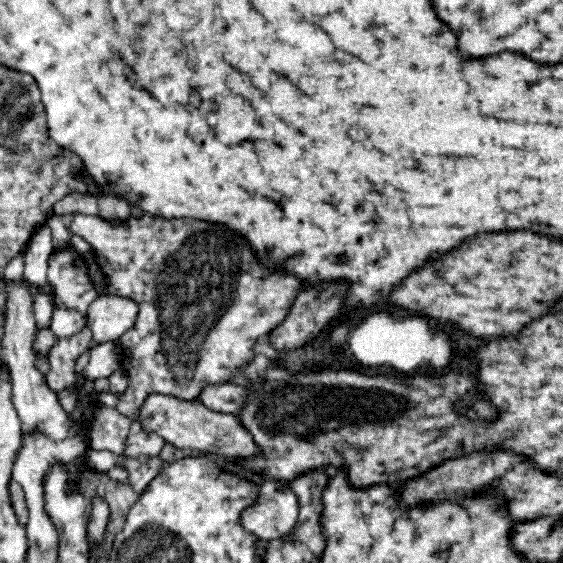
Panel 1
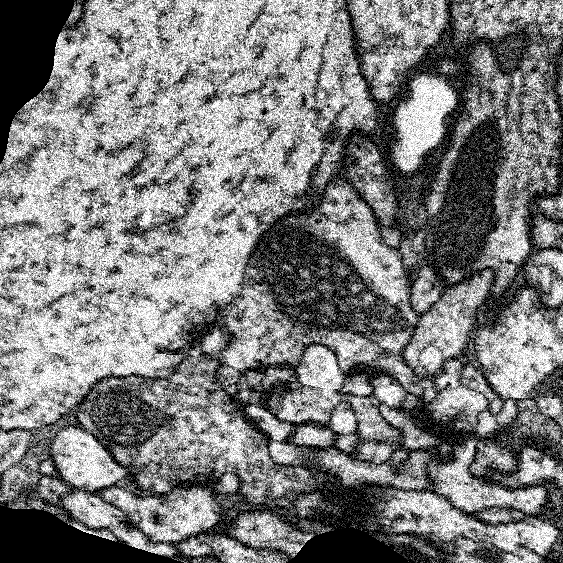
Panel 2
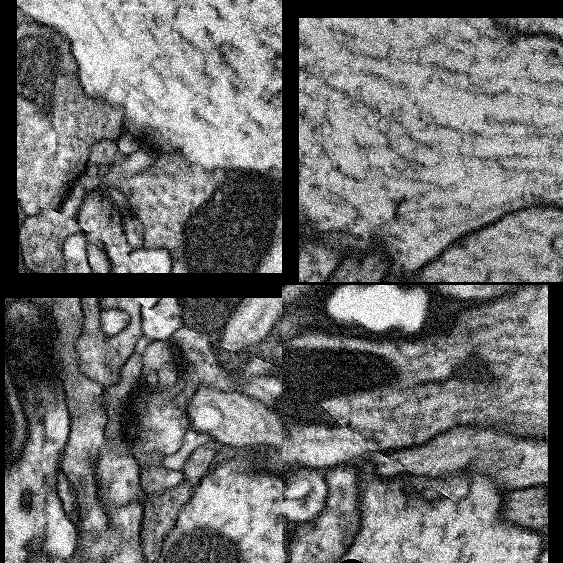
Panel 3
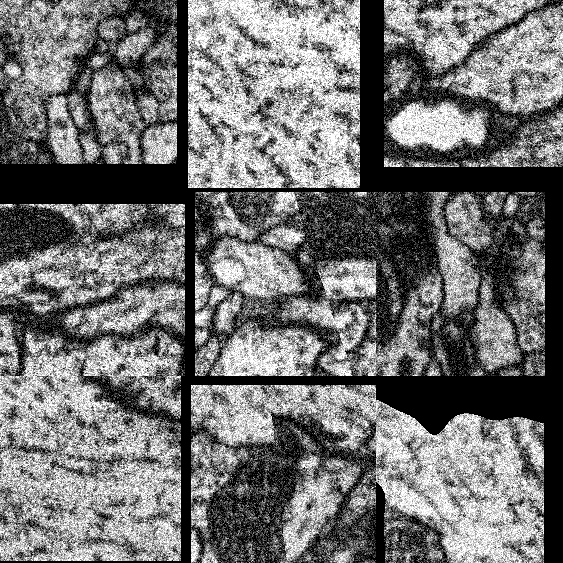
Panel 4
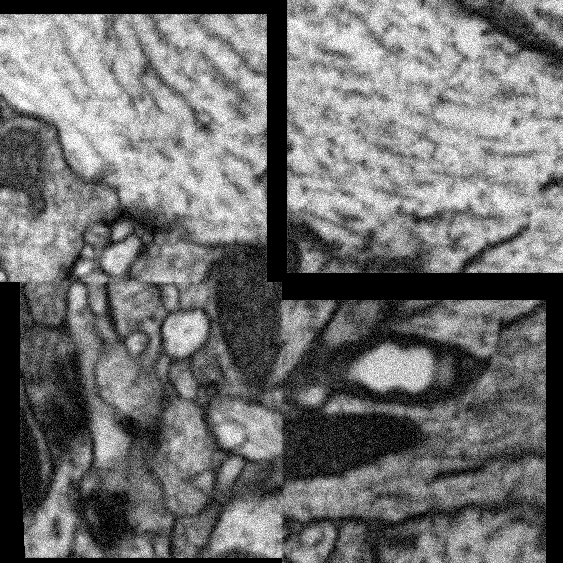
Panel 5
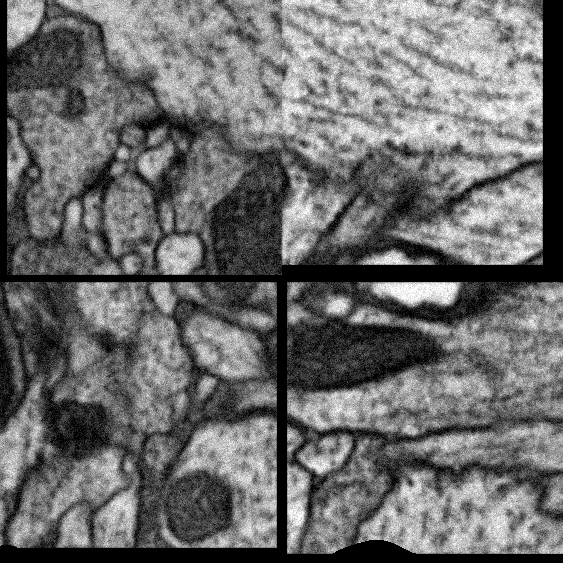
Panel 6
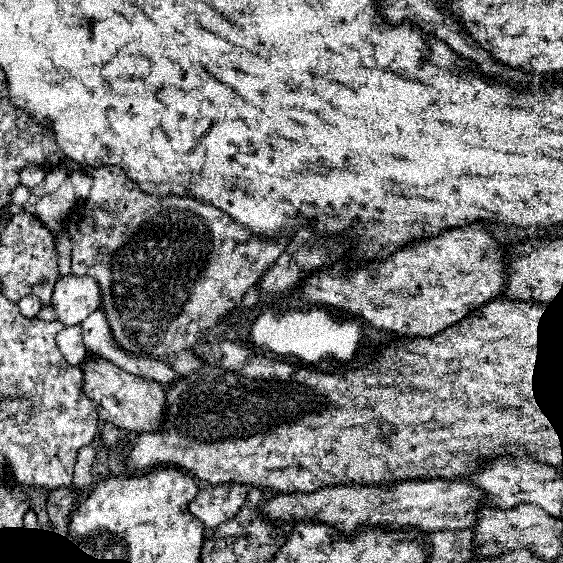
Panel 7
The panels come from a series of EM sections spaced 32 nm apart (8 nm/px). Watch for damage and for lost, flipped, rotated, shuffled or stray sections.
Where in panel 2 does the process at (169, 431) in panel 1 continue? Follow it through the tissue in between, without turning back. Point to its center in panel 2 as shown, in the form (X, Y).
(442, 333)

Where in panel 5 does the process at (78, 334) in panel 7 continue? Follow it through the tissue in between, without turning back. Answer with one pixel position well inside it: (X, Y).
(180, 374)

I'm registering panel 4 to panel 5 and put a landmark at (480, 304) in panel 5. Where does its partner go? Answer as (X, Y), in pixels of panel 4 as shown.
(510, 60)

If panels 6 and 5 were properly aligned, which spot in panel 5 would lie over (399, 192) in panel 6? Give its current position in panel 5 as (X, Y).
(413, 257)

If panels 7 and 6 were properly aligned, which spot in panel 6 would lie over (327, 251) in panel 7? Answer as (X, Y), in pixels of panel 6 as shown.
(402, 190)

